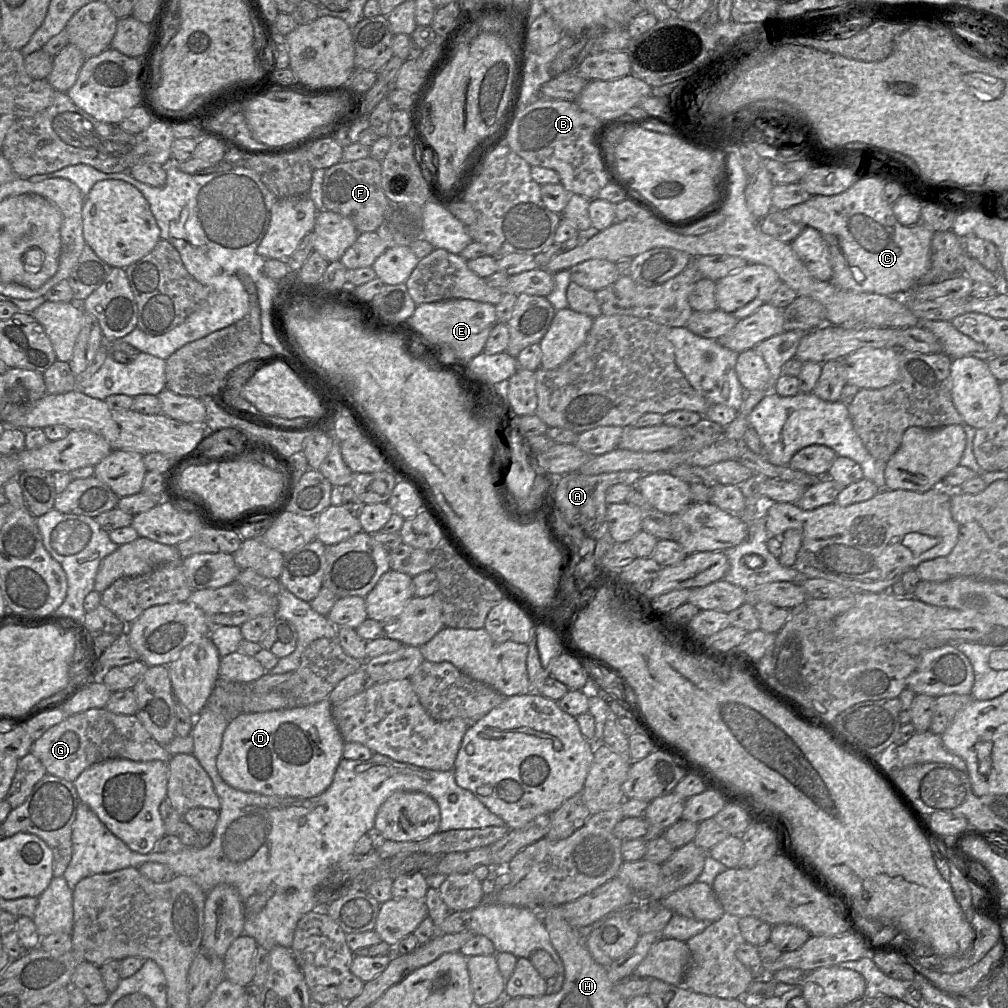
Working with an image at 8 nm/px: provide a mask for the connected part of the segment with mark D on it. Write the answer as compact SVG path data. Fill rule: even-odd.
M328 699L303 707L266 712L242 713L231 719L223 733L216 766L222 780L230 787L266 796L312 798L332 783L339 762L343 759L343 740L331 712Z

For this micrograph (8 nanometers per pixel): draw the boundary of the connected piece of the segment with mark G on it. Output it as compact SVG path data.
M89 709L70 715L34 741L30 753L38 758L47 774L69 782L91 765L108 759L135 762L160 760L168 763L171 755L146 730L135 715L114 714L107 709Z

